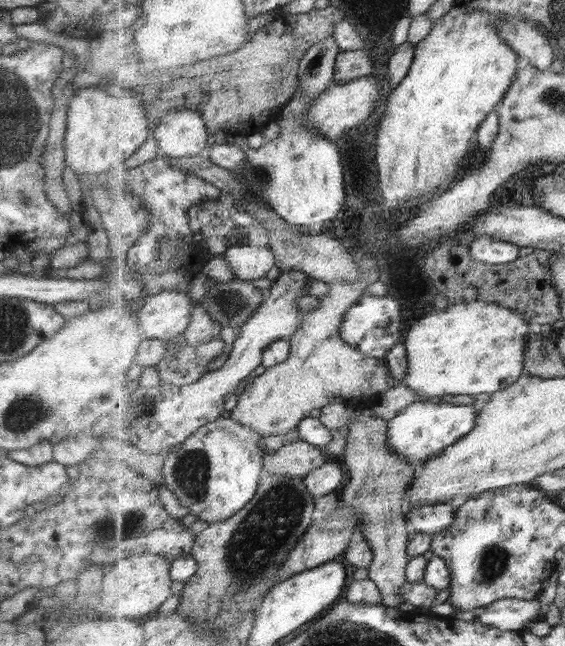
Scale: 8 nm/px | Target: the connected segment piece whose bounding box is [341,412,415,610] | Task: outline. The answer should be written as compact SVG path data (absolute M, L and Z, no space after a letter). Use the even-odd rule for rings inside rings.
M377 413L361 414L352 418L348 425L349 435L342 463L347 466L350 481L341 494L345 506L364 512L360 539L371 546L374 560L367 568L367 578L375 581L383 594L383 605L405 610L408 607L403 599L403 586L407 580L406 568L410 564L409 533L407 533L408 516L402 510L405 496L415 478L415 465L407 457L399 455L389 445L389 421Z

